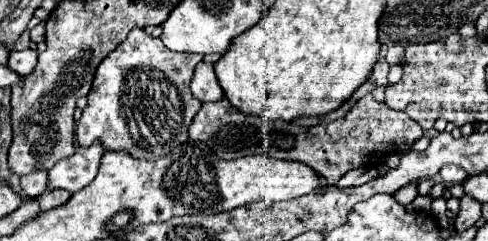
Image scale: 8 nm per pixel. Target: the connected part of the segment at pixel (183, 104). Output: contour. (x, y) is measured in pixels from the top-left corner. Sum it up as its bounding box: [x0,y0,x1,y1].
[76,28,202,160]

